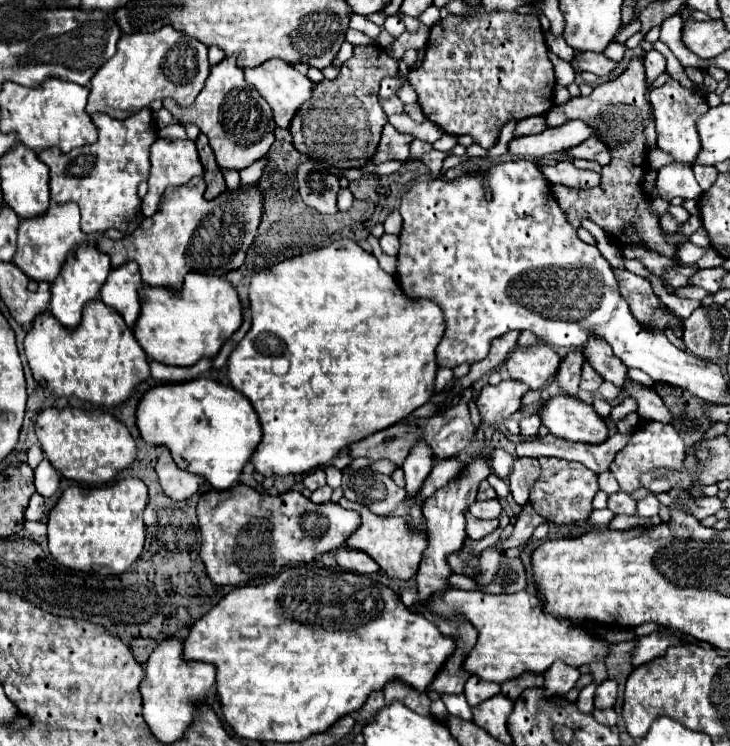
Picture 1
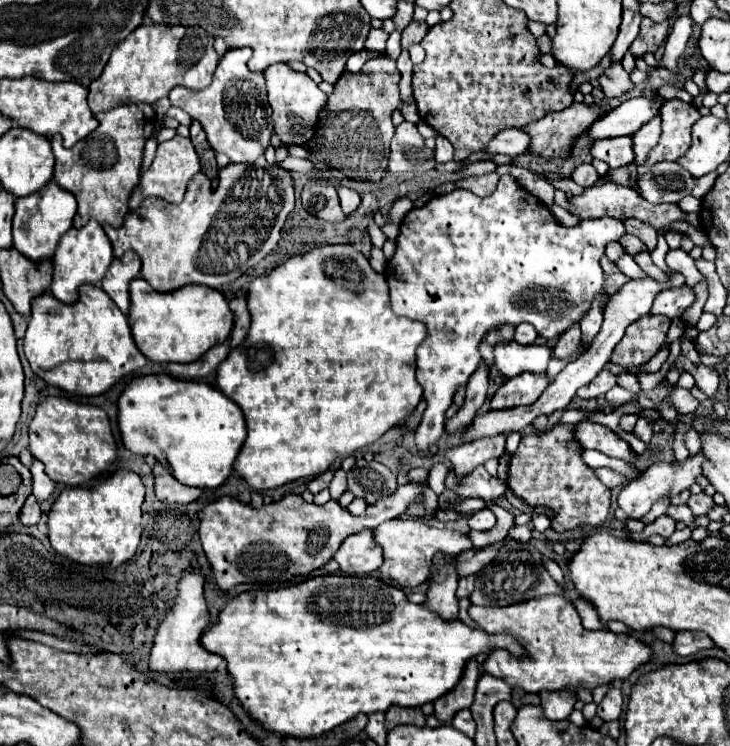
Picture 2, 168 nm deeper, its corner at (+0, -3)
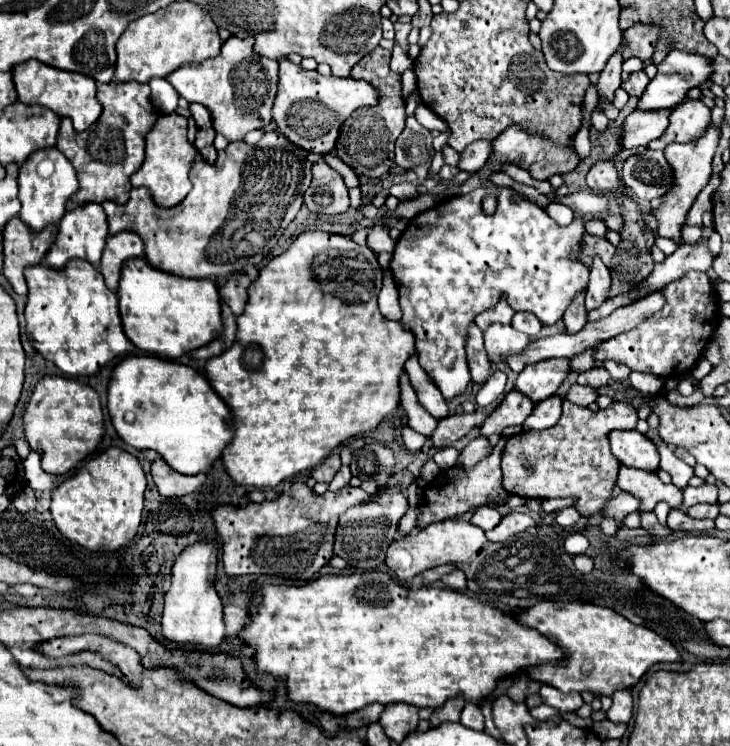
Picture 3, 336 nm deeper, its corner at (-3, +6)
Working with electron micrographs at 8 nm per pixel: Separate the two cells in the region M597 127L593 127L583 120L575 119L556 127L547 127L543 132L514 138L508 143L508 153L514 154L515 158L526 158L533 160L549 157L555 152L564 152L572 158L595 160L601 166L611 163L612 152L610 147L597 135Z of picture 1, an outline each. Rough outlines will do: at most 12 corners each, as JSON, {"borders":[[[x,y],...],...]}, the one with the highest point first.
{"borders":[[[575,119],[512,139],[508,153],[538,160],[595,137],[597,127]],[[598,135],[564,150],[574,159],[606,166],[610,147]]]}

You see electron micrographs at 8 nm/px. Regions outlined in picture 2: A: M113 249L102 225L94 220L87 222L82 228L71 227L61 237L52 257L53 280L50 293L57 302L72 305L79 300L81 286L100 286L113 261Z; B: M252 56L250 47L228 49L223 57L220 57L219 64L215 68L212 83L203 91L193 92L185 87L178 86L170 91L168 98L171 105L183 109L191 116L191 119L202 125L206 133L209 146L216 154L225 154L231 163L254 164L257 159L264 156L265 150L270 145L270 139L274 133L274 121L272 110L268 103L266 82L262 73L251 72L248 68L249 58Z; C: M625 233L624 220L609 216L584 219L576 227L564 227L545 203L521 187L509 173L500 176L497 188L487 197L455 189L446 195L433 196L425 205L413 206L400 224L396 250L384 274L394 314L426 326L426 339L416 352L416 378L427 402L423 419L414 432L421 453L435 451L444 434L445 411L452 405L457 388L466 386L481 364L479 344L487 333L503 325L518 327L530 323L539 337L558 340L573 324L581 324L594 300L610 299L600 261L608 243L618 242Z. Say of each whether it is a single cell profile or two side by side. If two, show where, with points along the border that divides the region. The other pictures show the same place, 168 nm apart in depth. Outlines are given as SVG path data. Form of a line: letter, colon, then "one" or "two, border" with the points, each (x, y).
A: one
B: one
C: one

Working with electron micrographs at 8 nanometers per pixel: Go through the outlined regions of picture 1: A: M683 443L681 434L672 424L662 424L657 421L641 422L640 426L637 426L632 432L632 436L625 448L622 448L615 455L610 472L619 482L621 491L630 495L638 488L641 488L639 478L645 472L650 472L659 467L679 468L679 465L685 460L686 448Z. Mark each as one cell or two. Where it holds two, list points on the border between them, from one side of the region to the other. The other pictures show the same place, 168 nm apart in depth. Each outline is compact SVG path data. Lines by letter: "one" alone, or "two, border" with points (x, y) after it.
A: one

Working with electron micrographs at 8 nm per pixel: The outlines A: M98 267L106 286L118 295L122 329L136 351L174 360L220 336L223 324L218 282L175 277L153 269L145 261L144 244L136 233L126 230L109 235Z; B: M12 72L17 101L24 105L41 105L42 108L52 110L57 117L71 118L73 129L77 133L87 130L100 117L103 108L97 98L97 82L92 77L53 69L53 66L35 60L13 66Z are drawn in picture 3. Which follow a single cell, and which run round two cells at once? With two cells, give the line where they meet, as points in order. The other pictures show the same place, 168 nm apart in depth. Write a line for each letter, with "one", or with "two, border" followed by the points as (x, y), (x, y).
A: two, border (144, 257), (132, 257), (122, 265), (117, 292)
B: one

